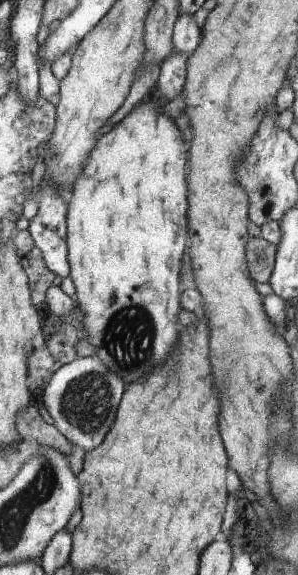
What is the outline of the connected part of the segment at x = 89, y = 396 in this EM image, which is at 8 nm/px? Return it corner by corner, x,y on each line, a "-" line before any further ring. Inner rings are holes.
92,355
80,357
63,366
62,370
57,370
45,388
42,401
60,432
87,452
105,441
117,420
126,389
125,379
120,374
114,374
102,358

